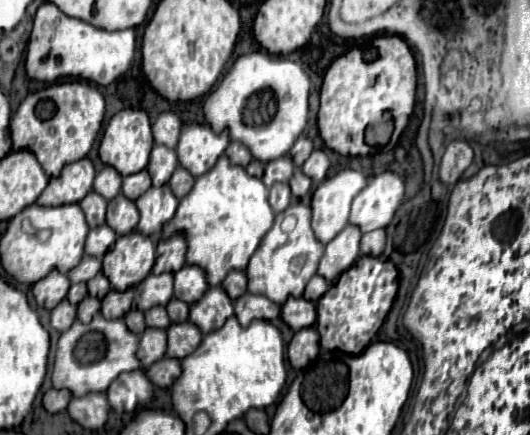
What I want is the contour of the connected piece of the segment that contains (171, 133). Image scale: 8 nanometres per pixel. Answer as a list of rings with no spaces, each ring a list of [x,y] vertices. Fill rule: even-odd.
[[[173,112],[159,114],[157,122],[153,124],[153,138],[155,144],[163,144],[167,148],[175,148],[181,132],[181,120]]]

